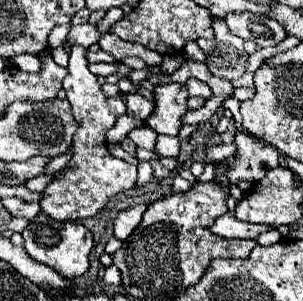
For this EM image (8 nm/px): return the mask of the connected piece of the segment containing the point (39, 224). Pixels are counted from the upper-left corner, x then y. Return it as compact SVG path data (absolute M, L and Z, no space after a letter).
M39 214L31 220L31 224L23 230L25 250L39 262L57 270L63 278L77 278L89 270L89 254L93 248L93 234L77 222L57 222L49 220L45 214Z

